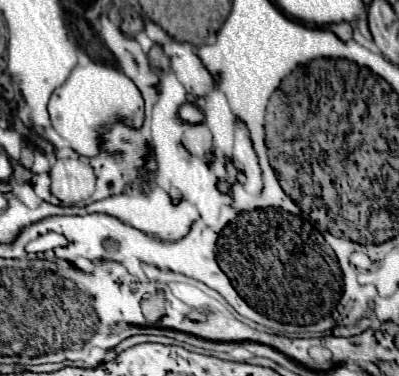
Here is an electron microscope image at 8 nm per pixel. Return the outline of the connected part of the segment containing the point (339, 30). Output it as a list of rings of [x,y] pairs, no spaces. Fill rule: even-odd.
[[[341,22],[341,24],[331,24],[329,26],[343,42],[347,42],[347,40],[351,40],[351,36],[353,36],[353,28],[351,28],[351,24],[349,22]]]

